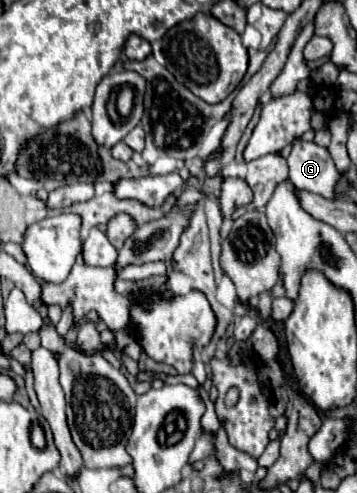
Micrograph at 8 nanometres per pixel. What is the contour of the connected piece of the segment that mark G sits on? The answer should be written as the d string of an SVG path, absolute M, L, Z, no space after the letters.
M294 140L294 148L288 156L290 166L290 182L298 190L308 190L320 194L328 200L338 198L336 186L340 180L340 172L334 166L330 152L314 142Z

